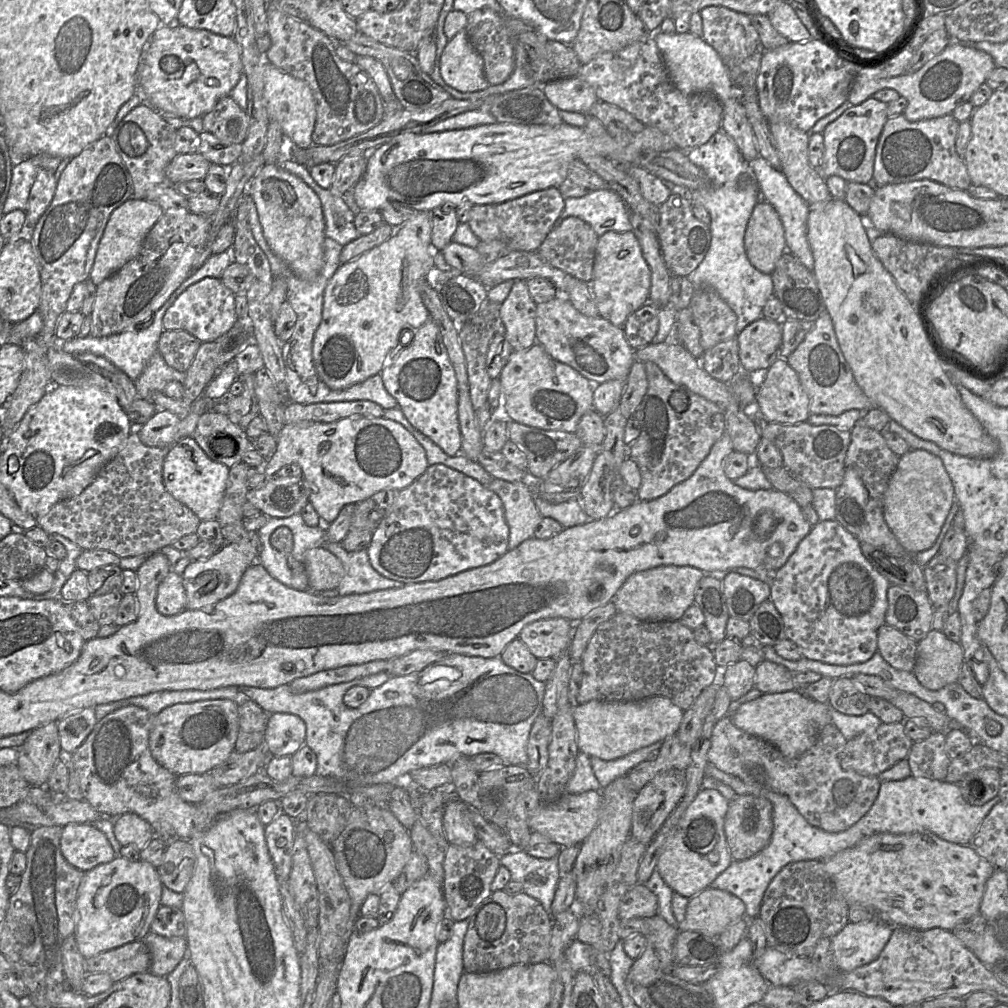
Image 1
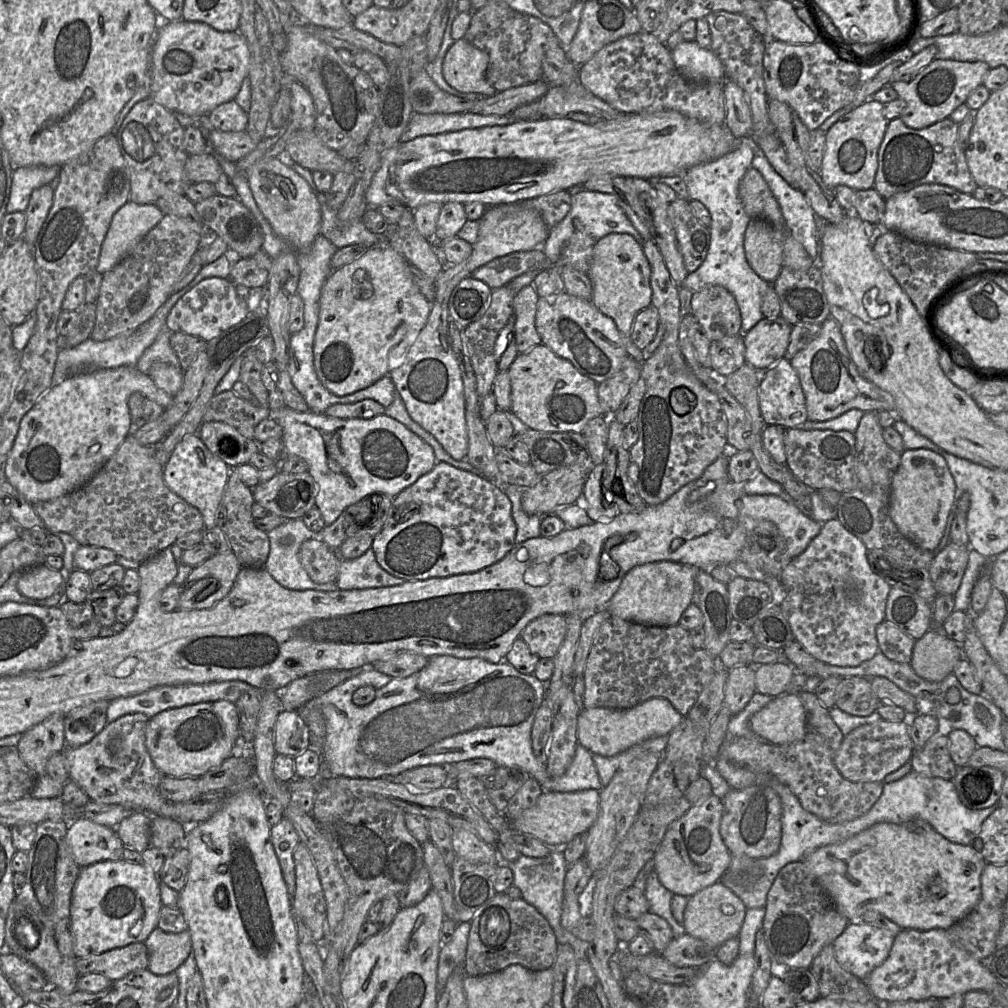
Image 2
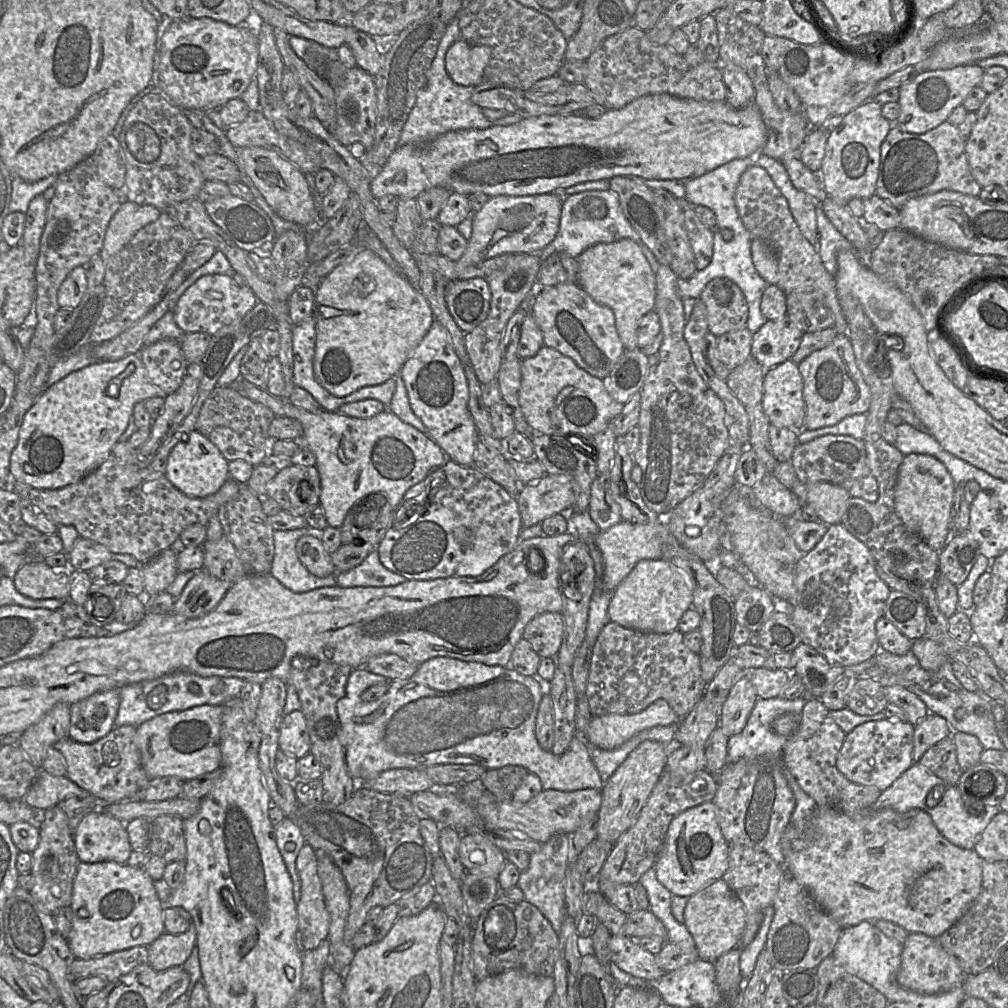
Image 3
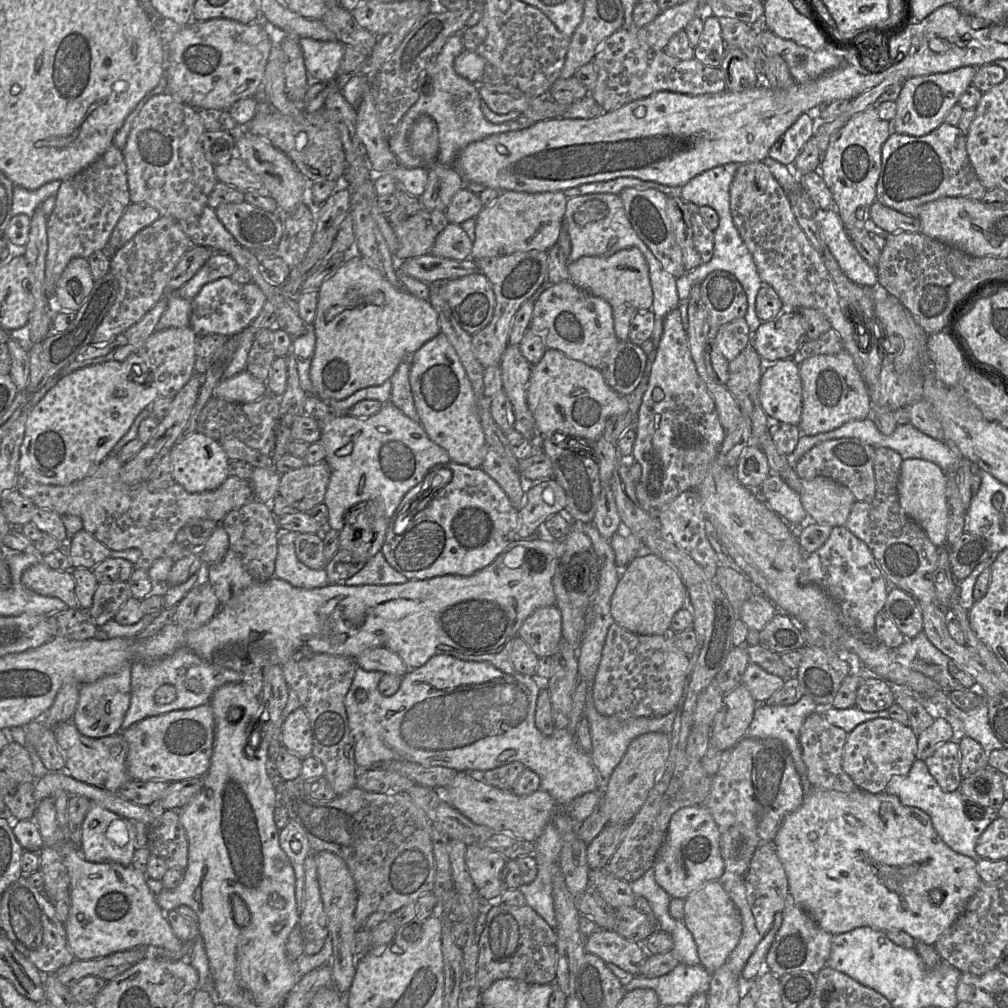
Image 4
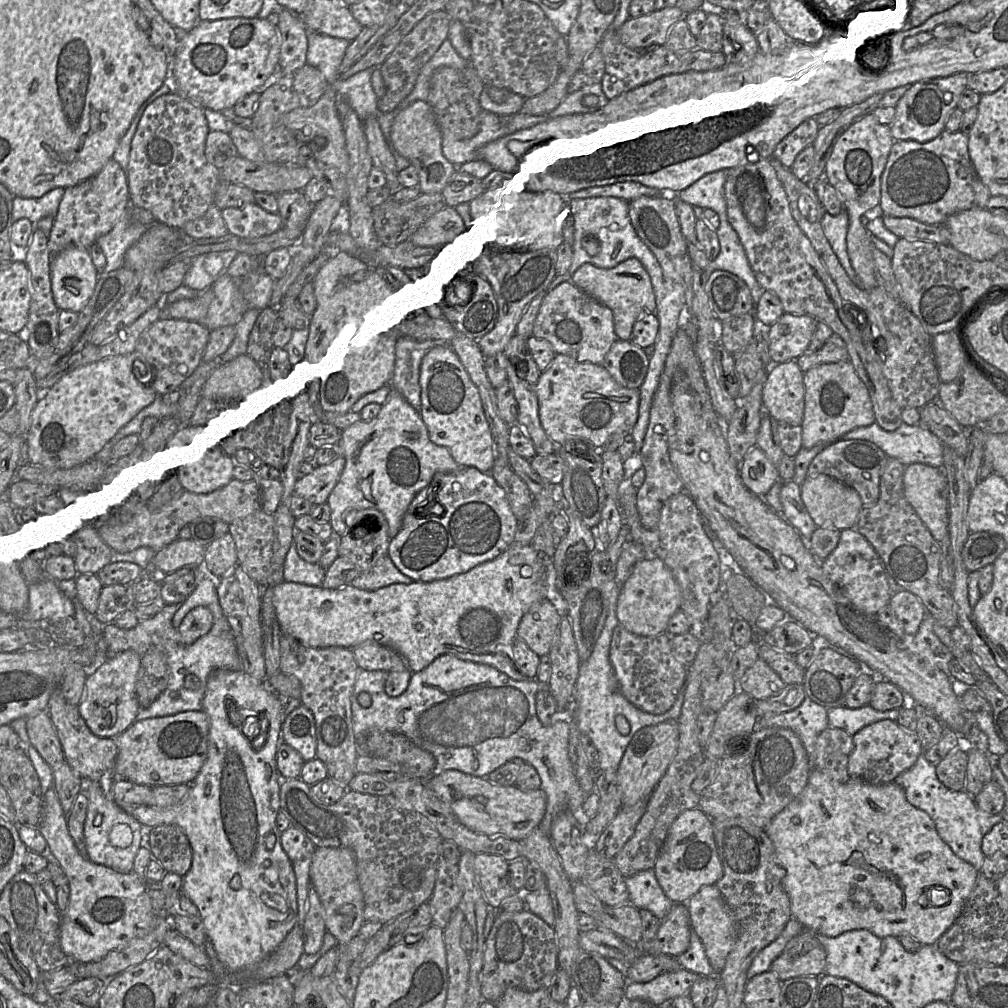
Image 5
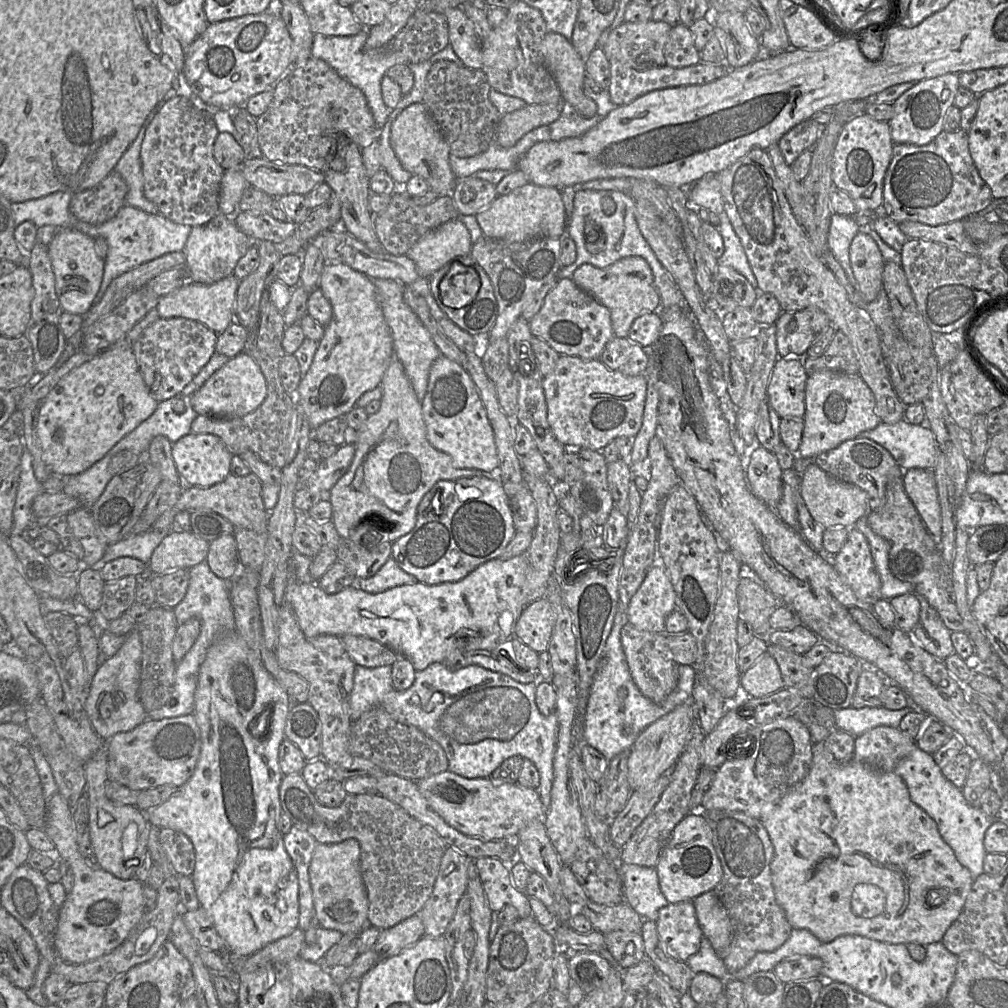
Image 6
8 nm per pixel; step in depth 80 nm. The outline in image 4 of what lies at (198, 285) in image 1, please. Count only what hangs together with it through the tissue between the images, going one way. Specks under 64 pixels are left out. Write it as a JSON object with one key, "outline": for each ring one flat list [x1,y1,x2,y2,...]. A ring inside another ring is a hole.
{"outline":[[222,277,205,284,191,300,189,326,198,335,222,334,231,336,244,330,260,313,267,301,262,290,252,281,238,283]]}

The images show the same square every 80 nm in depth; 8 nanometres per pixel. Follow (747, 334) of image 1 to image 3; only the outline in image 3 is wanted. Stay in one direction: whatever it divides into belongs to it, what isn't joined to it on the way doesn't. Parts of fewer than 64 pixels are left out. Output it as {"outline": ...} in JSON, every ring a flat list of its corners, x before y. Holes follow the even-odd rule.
{"outline":[[787,316,767,320,753,335,751,355,763,367,771,368,795,354,804,332]]}

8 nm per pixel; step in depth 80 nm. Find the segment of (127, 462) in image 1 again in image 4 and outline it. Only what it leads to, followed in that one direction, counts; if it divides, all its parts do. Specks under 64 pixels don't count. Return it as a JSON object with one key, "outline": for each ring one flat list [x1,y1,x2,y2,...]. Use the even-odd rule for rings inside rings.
{"outline":[[109,454,92,474,66,486,37,483,18,473,15,490,39,508,57,512,61,516,80,517,83,529,112,551,130,548,140,550,141,556,134,566,146,572,175,542,176,534,189,521,200,518,221,523,230,511,239,509,254,498,250,480,230,475,211,491,189,493,178,483,151,491,147,481,134,485,124,483,120,478,123,465,117,454]]}

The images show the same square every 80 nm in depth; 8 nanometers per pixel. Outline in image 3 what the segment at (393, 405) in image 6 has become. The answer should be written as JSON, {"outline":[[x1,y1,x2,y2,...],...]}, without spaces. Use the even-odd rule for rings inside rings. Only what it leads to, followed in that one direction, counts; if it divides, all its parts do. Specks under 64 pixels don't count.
{"outline":[[243,382,242,387,250,400,267,406,275,416,293,418,302,424,304,435,300,447,307,447,315,454,315,466,321,480,320,506,325,510,325,518,330,527,341,528,348,512,371,494,382,494,395,509,409,488,423,481,448,460,448,456,434,440,403,422,387,408,369,418,350,417,338,411,327,410,311,413,293,405,288,397,270,394,266,388,259,388,249,382]]}

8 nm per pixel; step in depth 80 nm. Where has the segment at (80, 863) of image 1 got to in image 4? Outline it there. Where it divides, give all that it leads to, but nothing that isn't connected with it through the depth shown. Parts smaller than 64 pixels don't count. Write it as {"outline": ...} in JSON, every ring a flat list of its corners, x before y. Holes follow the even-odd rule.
{"outline":[[92,804,82,823,80,852,89,862,113,862,130,866,135,848,135,822]]}

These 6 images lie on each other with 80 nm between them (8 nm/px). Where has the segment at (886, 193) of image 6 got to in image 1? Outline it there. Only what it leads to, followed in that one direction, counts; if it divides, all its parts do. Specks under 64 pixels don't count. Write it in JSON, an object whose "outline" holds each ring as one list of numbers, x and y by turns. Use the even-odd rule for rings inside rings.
{"outline":[[903,114,888,118,876,146,873,186,876,188,928,179,967,191,972,182,964,159,956,151,959,125,960,122,952,114,917,122,908,121]]}

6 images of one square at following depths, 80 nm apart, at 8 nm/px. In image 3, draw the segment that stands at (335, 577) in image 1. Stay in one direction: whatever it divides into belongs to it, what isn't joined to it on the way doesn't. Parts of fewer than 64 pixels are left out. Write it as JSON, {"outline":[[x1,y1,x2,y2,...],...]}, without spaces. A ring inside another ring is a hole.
{"outline":[[305,535,298,539,296,552,299,560,305,568,314,576,319,578,335,575,335,567,321,539]]}

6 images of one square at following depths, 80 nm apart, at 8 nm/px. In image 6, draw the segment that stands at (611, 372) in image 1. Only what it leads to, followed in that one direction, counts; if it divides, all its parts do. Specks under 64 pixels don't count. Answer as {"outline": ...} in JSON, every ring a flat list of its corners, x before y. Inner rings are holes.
{"outline":[[571,278,557,280,541,309,529,321,529,328,532,336,545,341,559,355,583,360,599,359,606,344,614,337,610,310,581,290]]}

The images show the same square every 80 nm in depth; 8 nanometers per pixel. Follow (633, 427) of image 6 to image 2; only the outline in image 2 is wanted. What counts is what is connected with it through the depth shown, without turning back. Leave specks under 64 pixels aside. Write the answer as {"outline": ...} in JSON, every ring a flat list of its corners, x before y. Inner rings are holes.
{"outline":[[543,344,518,354,507,373,511,385,510,411,529,429,581,434,589,420,606,414,597,396,598,384]]}

